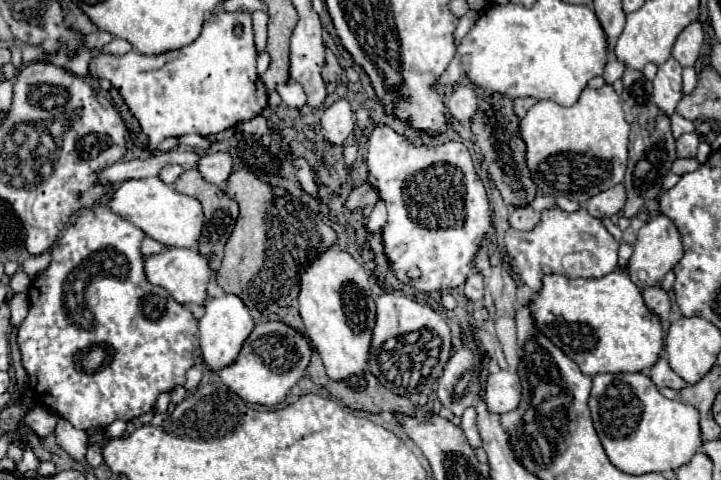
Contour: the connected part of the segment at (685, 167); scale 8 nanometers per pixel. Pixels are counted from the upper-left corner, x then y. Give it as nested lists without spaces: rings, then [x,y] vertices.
[[[676,159],[676,163],[672,165],[672,171],[676,175],[686,175],[686,173],[692,173],[700,167],[700,163],[696,159]]]

